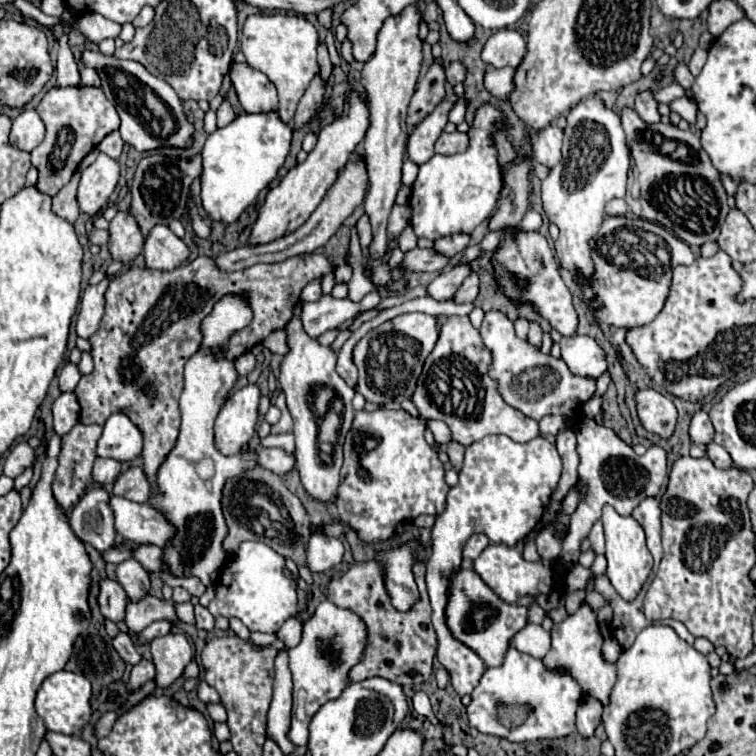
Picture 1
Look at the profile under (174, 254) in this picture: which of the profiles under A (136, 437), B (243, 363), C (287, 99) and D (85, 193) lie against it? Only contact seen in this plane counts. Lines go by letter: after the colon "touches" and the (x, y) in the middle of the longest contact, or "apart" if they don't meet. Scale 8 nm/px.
A: apart
B: apart
C: apart
D: apart

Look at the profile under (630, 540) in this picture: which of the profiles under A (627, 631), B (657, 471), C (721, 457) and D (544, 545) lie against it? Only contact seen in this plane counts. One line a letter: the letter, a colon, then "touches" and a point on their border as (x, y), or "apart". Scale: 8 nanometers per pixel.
A: touches (619, 593)
B: touches (614, 509)
C: apart
D: apart

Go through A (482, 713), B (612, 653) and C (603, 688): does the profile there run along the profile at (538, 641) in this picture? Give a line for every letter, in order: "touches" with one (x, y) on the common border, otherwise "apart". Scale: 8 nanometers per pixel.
A: touches (526, 653)
B: apart
C: touches (549, 647)

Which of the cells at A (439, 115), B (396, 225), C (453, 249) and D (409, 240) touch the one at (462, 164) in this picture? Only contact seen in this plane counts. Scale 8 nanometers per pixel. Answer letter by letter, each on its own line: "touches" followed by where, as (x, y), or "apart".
A: touches (426, 161)
B: touches (411, 213)
C: touches (451, 235)
D: touches (413, 230)

